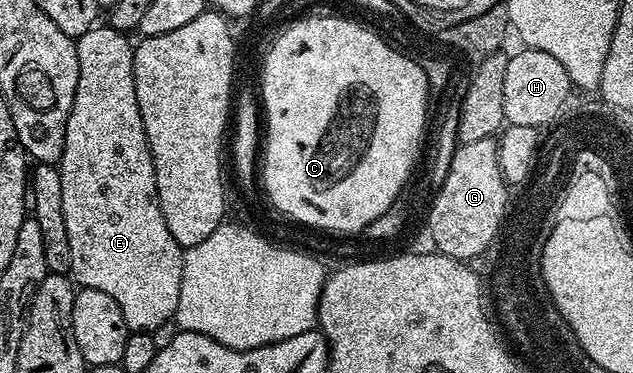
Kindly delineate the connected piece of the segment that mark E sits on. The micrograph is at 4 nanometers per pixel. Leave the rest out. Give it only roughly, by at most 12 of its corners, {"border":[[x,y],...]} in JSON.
{"border":[[75,38],[58,162],[77,286],[129,330],[176,316],[134,45]]}

